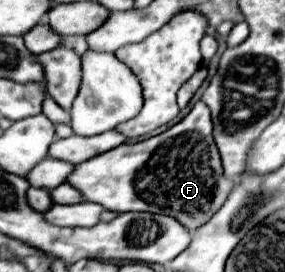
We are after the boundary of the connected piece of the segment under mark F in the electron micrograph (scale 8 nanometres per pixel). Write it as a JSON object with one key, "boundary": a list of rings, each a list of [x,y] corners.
{"boundary":[[[197,102],[181,122],[177,122],[173,128],[165,130],[159,136],[135,144],[123,144],[119,148],[113,148],[109,152],[103,152],[95,158],[77,164],[75,170],[69,174],[67,182],[81,192],[83,200],[101,204],[105,210],[117,214],[131,210],[167,214],[179,218],[179,222],[183,222],[183,226],[187,226],[187,230],[191,232],[203,226],[219,210],[219,206],[223,206],[223,202],[235,186],[233,180],[225,180],[223,176],[219,152],[211,136],[211,112],[203,102]]]}

